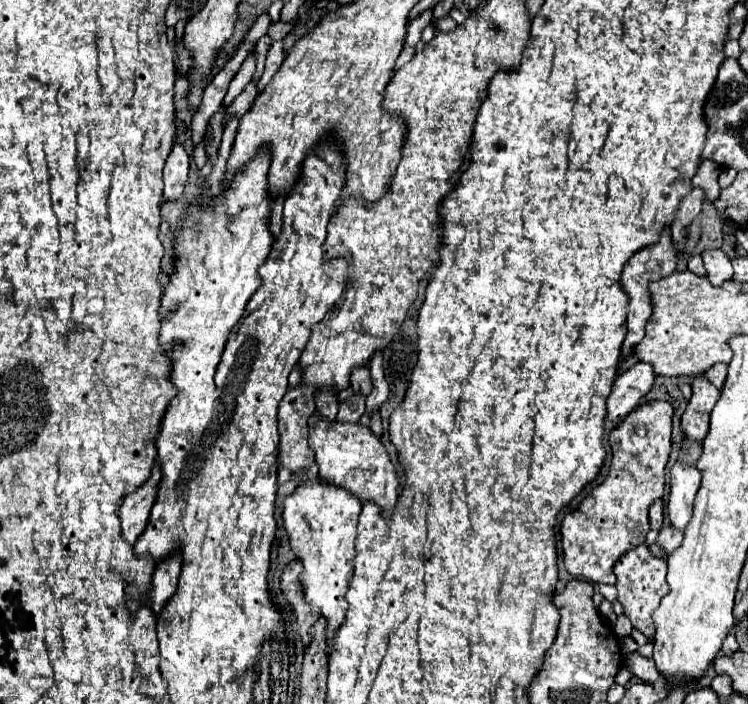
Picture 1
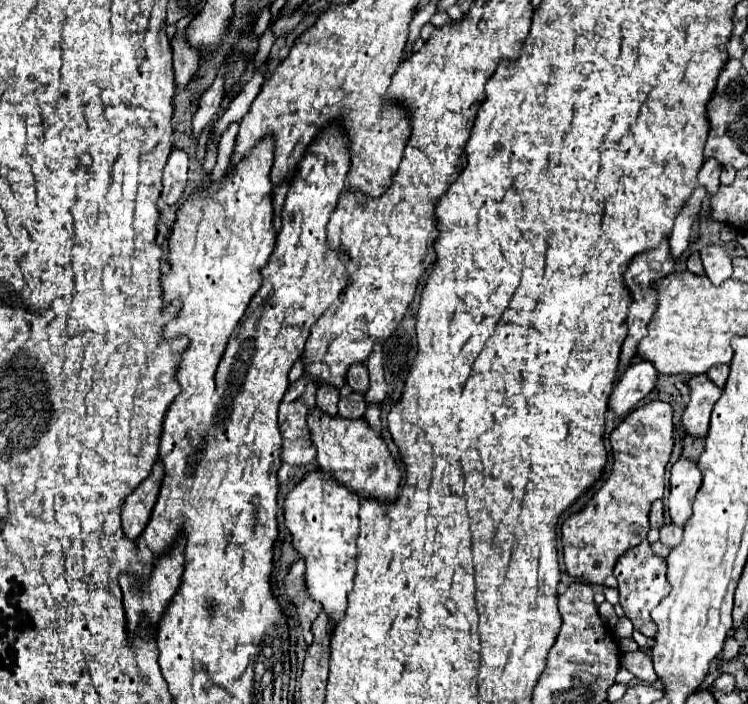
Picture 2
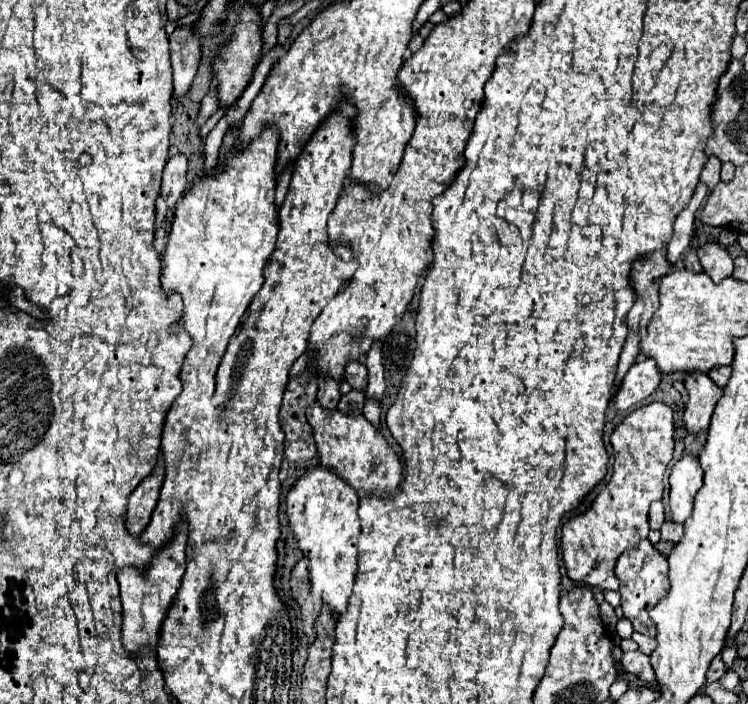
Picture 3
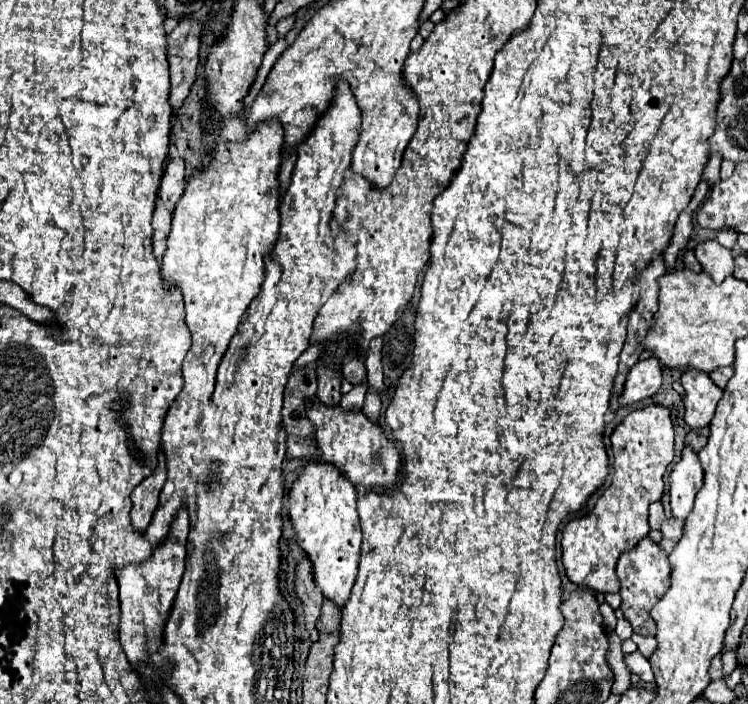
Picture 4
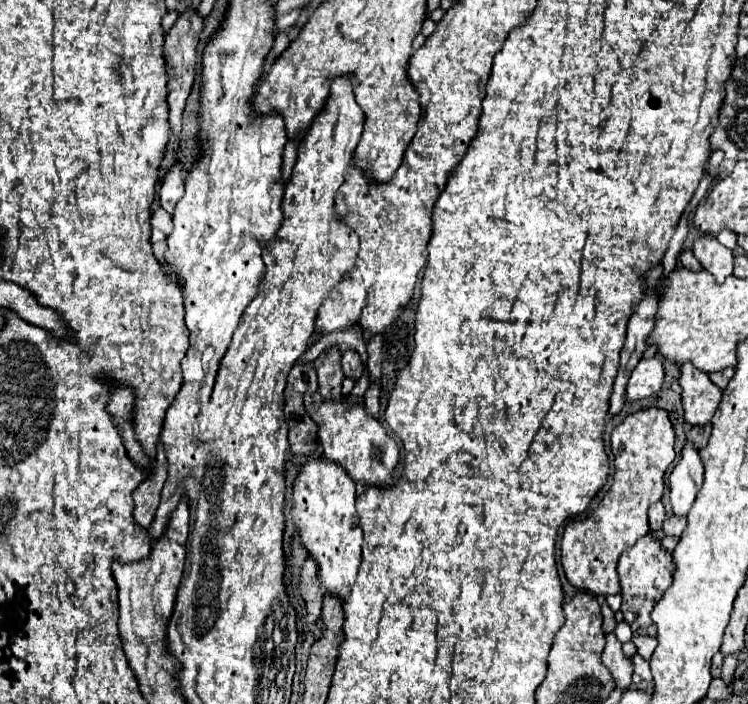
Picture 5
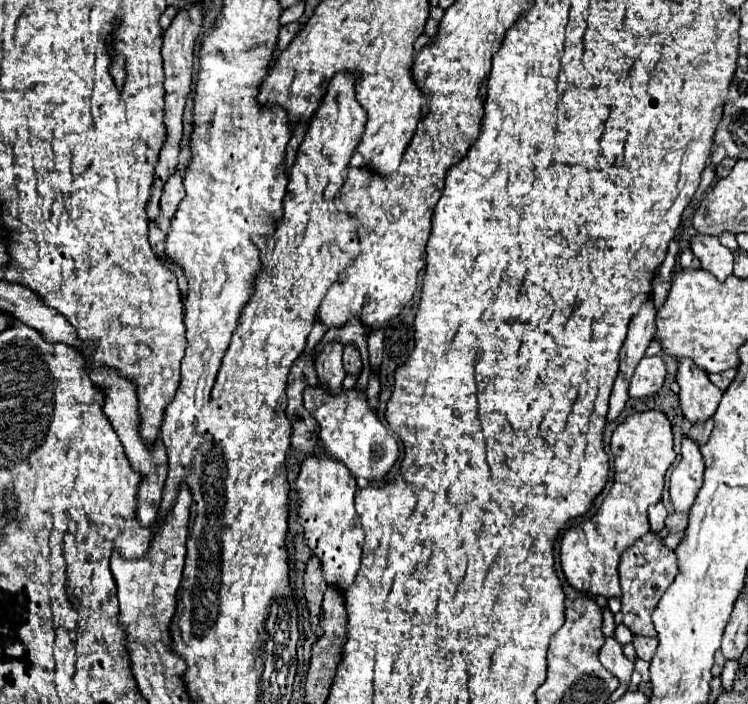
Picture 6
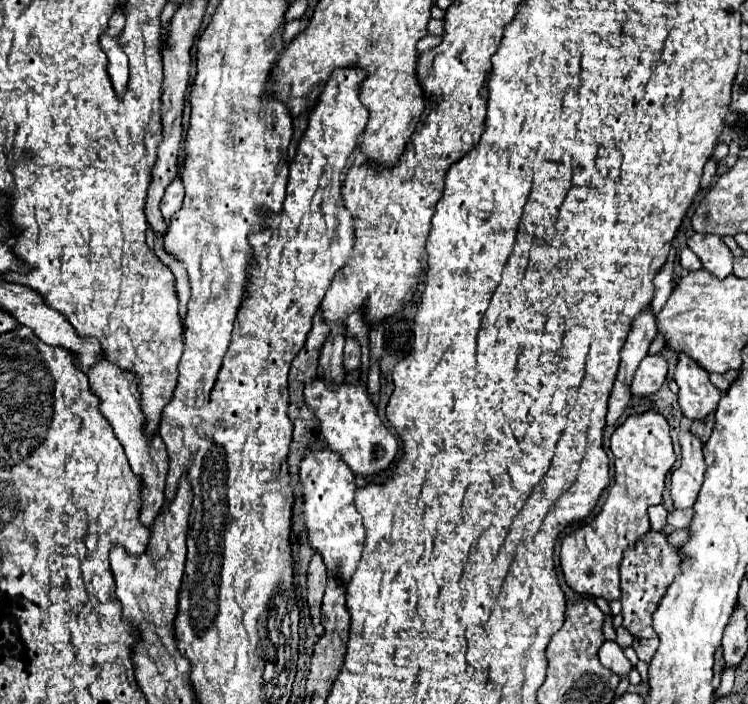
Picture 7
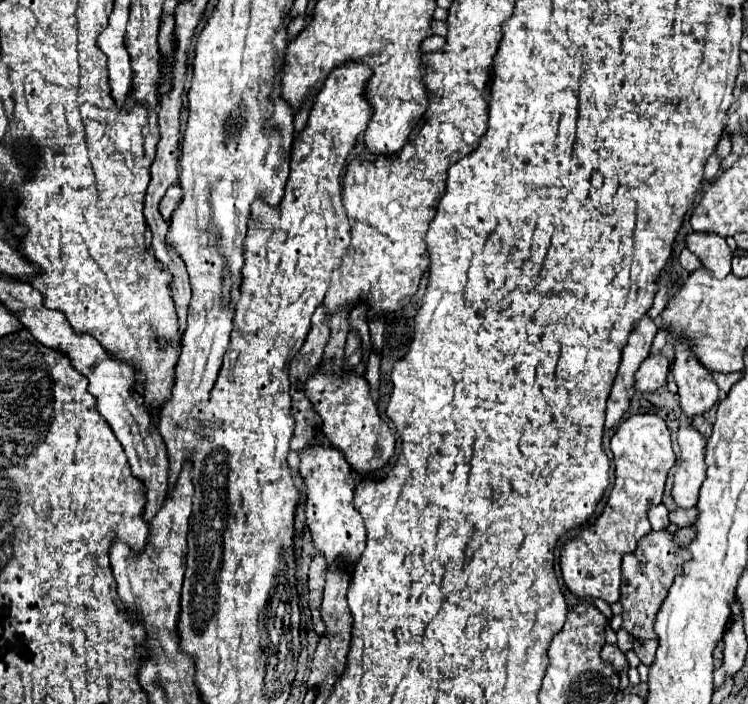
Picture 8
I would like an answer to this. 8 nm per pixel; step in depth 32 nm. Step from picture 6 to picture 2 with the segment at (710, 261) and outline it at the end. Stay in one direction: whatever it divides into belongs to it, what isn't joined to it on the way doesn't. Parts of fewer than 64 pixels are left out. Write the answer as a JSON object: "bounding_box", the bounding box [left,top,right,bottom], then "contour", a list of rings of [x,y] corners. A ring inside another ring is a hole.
{"bounding_box":[700,246,732,284],"contour":[[[708,246],[700,250],[700,258],[704,264],[704,270],[712,284],[722,284],[732,276],[732,262],[728,254],[720,246]]]}

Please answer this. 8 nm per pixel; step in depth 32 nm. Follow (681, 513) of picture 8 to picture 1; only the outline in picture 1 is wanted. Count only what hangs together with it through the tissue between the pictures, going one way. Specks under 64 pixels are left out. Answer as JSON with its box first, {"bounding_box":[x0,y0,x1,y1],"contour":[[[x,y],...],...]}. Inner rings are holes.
{"bounding_box":[656,526,682,556],"contour":[[[664,526],[664,528],[660,530],[660,536],[658,536],[658,540],[656,540],[656,544],[658,544],[668,556],[680,546],[680,542],[682,542],[682,534],[680,534],[678,530],[674,530],[674,528],[668,528],[668,526]]]}

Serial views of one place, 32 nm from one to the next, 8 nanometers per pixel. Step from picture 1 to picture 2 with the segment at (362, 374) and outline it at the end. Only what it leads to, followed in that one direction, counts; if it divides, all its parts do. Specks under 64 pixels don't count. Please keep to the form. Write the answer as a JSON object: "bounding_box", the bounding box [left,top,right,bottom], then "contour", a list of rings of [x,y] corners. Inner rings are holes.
{"bounding_box":[348,364,370,394],"contour":[[[356,364],[356,366],[350,368],[350,372],[348,372],[348,386],[354,392],[360,392],[360,394],[368,392],[370,378],[368,378],[368,368],[364,364]]]}

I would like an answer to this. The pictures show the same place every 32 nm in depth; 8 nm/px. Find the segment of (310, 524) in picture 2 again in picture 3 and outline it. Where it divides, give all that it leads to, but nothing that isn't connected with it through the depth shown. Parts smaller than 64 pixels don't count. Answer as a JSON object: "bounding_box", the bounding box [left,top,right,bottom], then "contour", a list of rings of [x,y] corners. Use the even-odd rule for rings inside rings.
{"bounding_box":[286,468,360,614],"contour":[[[310,468],[288,492],[286,496],[286,518],[288,526],[294,534],[296,546],[308,560],[308,578],[312,586],[312,594],[318,596],[334,614],[342,614],[348,606],[348,598],[352,592],[354,576],[356,576],[356,560],[358,560],[358,536],[360,536],[360,520],[358,520],[358,494],[348,484],[342,484],[334,472],[326,472],[326,468]]]}

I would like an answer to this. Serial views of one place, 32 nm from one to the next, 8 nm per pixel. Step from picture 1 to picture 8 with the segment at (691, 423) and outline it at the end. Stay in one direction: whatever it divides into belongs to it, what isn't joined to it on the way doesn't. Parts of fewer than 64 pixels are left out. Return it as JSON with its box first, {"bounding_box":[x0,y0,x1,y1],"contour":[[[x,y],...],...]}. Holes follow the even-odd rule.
{"bounding_box":[672,342,720,418],"contour":[[[684,342],[676,344],[676,362],[672,368],[672,376],[678,384],[680,408],[688,418],[708,412],[718,402],[720,390],[714,384],[710,370],[698,364]]]}

